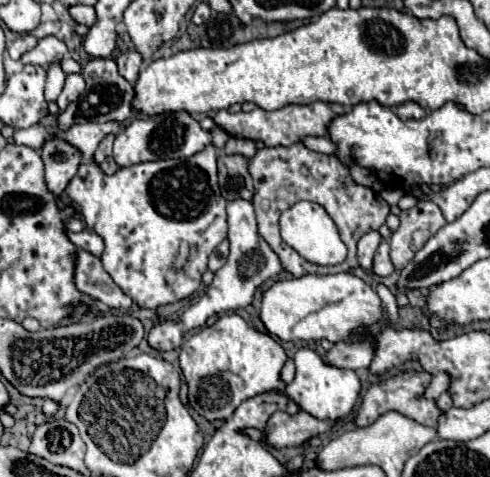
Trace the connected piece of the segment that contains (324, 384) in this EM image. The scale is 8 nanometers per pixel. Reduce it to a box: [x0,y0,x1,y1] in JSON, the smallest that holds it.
[286,348,360,420]

